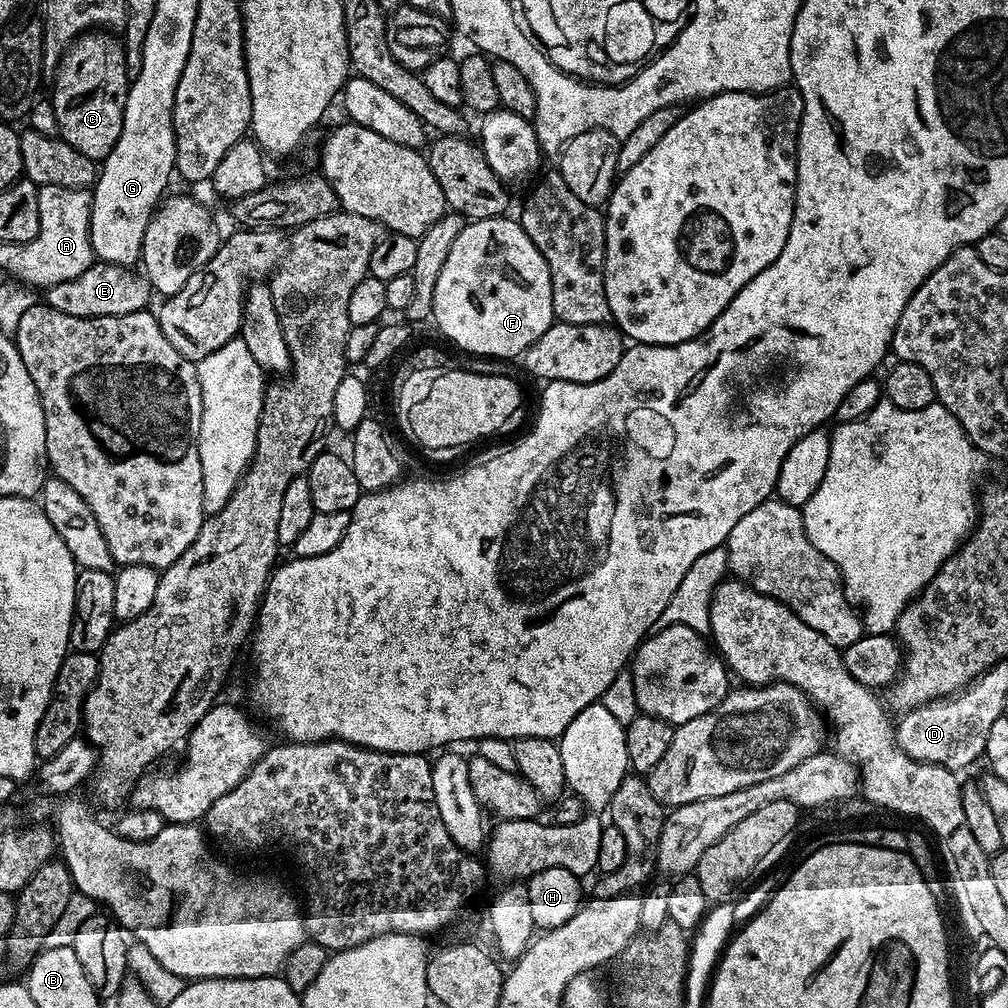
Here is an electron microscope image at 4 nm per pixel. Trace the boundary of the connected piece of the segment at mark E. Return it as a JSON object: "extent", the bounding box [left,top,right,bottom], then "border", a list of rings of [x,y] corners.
{"extent":[43,262,154,318],"border":[[[93,262],[78,279],[70,282],[58,282],[43,293],[43,303],[54,310],[62,310],[66,314],[74,314],[78,318],[91,316],[125,316],[135,312],[143,312],[149,307],[154,289],[148,277],[139,271],[123,264],[106,264]]]}

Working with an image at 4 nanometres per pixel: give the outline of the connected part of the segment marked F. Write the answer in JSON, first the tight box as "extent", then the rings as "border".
{"extent":[434,216,554,357],"border":[[[495,216],[465,223],[462,234],[458,234],[454,246],[450,246],[450,254],[446,254],[446,262],[442,262],[438,286],[434,286],[434,324],[440,327],[446,339],[476,356],[519,357],[531,344],[538,342],[554,322],[552,283],[546,258],[538,254],[538,246],[530,242],[523,226],[515,219],[508,219]]]}

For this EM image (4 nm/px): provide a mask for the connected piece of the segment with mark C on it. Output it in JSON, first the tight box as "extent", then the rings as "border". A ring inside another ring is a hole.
{"extent":[50,30,130,162],"border":[[[93,30],[79,36],[64,51],[50,93],[60,139],[74,146],[78,154],[86,154],[86,158],[97,162],[107,158],[118,142],[118,134],[122,134],[130,83],[124,45],[112,36],[115,35],[104,30]]]}

